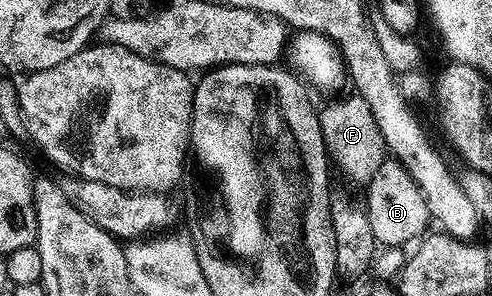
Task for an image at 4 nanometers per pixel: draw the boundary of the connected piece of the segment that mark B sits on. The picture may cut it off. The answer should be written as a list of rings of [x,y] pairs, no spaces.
[[[386,159],[374,172],[374,178],[365,186],[366,201],[364,208],[372,235],[379,246],[402,245],[405,241],[413,242],[427,232],[430,220],[430,206],[426,203],[426,194],[417,181],[397,159]]]

